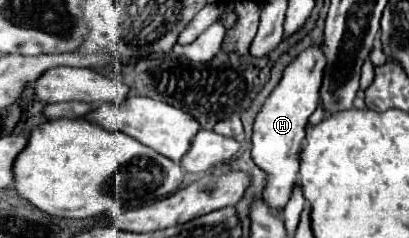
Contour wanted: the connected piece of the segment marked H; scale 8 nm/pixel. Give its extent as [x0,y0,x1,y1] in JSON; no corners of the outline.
[252,45,326,211]

